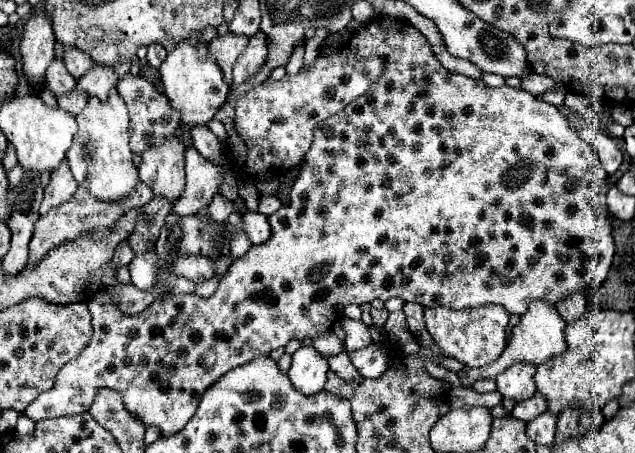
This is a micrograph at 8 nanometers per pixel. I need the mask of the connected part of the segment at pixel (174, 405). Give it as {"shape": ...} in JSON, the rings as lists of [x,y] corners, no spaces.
{"shape":[[[376,16],[366,26],[354,32],[350,40],[350,50],[356,56],[378,56],[384,60],[384,70],[378,80],[372,84],[366,94],[358,96],[348,104],[348,108],[340,110],[336,116],[326,118],[322,124],[314,128],[314,140],[310,150],[304,156],[300,166],[298,178],[290,190],[290,202],[268,216],[272,236],[270,240],[250,246],[250,250],[230,264],[230,270],[220,280],[218,290],[210,298],[200,298],[196,294],[174,296],[172,300],[156,300],[144,312],[128,316],[118,310],[116,304],[104,300],[104,294],[96,294],[88,308],[92,314],[92,338],[88,346],[68,364],[64,364],[58,374],[56,382],[50,390],[42,392],[24,414],[38,422],[44,418],[58,418],[70,414],[88,412],[100,388],[112,388],[122,396],[124,408],[138,418],[146,428],[156,426],[162,436],[172,436],[180,432],[186,422],[194,416],[198,400],[212,386],[220,376],[230,372],[232,368],[244,366],[258,356],[268,356],[276,348],[284,348],[290,340],[314,340],[316,336],[324,334],[332,328],[332,324],[340,318],[340,312],[348,304],[364,304],[372,302],[374,298],[388,300],[388,298],[402,298],[406,302],[418,302],[422,306],[448,306],[454,310],[464,308],[478,308],[486,304],[500,304],[510,314],[522,316],[530,302],[542,300],[548,304],[556,304],[574,292],[584,292],[588,286],[598,288],[612,266],[614,258],[614,240],[612,240],[612,226],[606,208],[606,194],[604,186],[608,180],[606,170],[598,160],[598,152],[582,140],[574,128],[568,126],[568,120],[558,112],[556,106],[544,102],[538,96],[532,96],[526,90],[516,90],[510,86],[490,88],[482,80],[472,80],[468,76],[460,76],[456,72],[448,72],[432,54],[430,44],[426,38],[406,20]]]}

